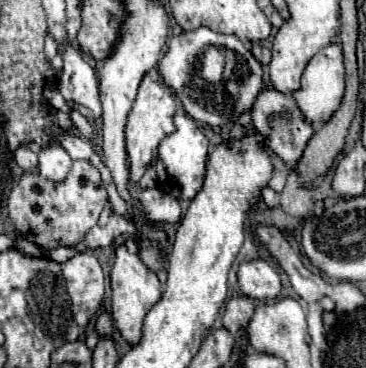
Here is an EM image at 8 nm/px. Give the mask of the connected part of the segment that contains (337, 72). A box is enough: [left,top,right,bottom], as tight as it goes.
[293,43,345,125]

